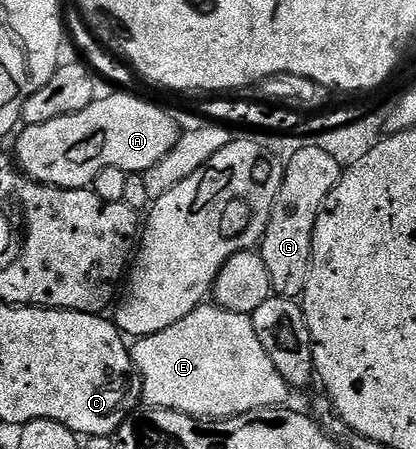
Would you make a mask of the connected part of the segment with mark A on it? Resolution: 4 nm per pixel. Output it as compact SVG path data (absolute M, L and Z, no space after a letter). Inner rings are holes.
M116 91L113 97L93 101L92 105L75 115L53 119L48 123L25 125L16 136L16 164L24 176L41 185L59 186L61 189L84 189L92 186L96 175L107 167L119 167L125 173L144 174L159 160L170 153L181 138L182 131L176 118L159 106L123 91Z

